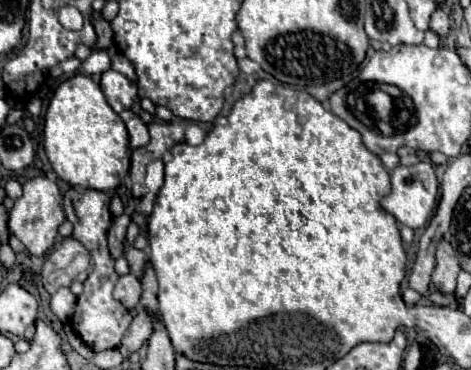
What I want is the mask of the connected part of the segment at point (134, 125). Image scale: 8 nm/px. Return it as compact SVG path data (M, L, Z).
M125 110L119 116L121 116L121 120L125 122L125 126L129 130L129 146L131 148L147 146L149 144L149 132L147 132L147 126L143 124L143 120L137 114L133 114L131 110Z

